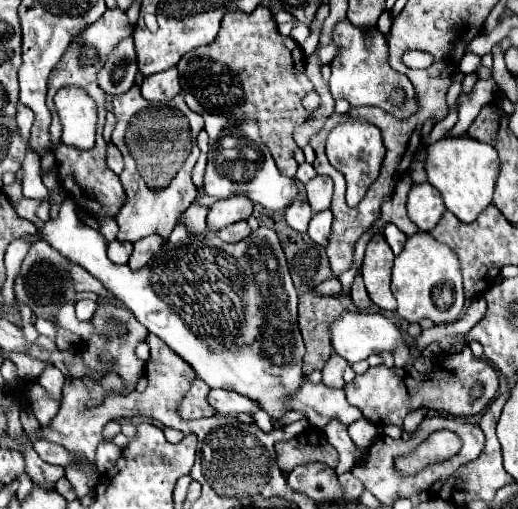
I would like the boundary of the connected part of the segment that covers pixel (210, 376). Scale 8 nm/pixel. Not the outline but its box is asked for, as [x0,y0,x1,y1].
[40,197,304,429]

